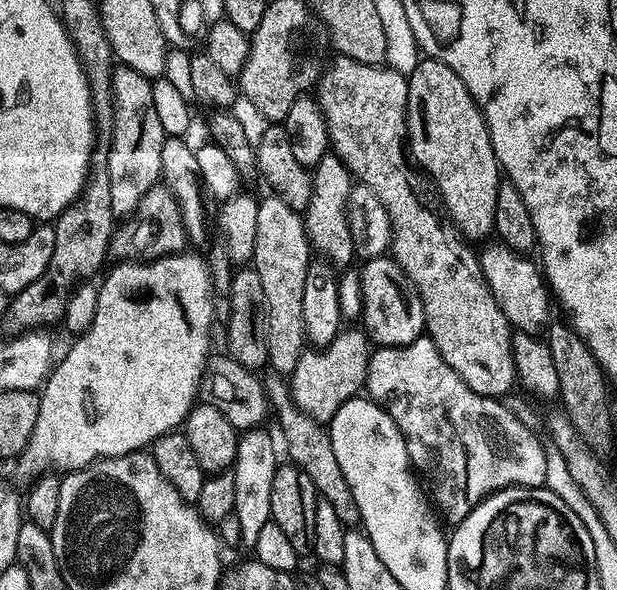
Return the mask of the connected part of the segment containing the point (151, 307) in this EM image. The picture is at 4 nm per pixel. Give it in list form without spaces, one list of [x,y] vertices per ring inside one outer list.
[[[182,252],[177,254],[170,254],[167,257],[155,258],[151,261],[120,261],[119,266],[115,266],[111,271],[108,269],[106,271],[107,279],[104,282],[100,281],[98,283],[99,295],[97,296],[97,312],[93,316],[93,324],[89,324],[89,328],[86,332],[78,335],[74,339],[75,342],[67,350],[67,355],[63,359],[56,361],[54,363],[53,369],[47,376],[47,381],[43,383],[41,387],[41,393],[39,394],[39,411],[37,412],[37,428],[33,428],[33,436],[29,440],[29,444],[25,449],[23,449],[21,458],[23,466],[27,470],[39,470],[35,472],[47,472],[54,468],[56,471],[63,470],[62,472],[70,472],[72,470],[79,470],[83,466],[87,466],[89,463],[96,461],[101,458],[116,458],[122,454],[133,454],[142,451],[144,448],[150,447],[152,442],[156,442],[162,434],[170,434],[172,432],[178,431],[180,427],[186,423],[187,413],[190,412],[192,406],[196,405],[197,399],[201,394],[201,383],[204,381],[205,375],[209,369],[209,357],[207,358],[207,353],[211,350],[211,325],[215,322],[215,302],[216,299],[213,297],[213,287],[211,285],[211,272],[210,269],[202,257],[199,258],[195,254],[189,254],[190,252]]]

